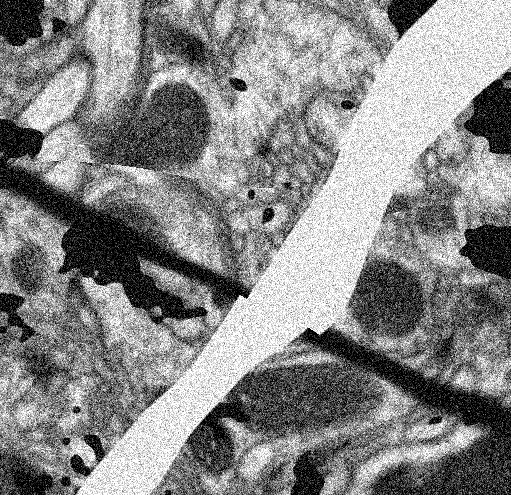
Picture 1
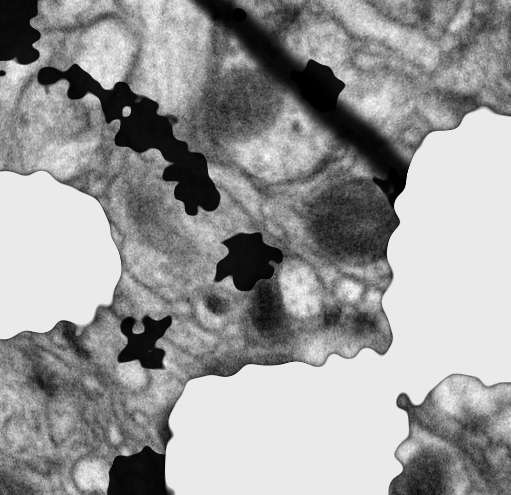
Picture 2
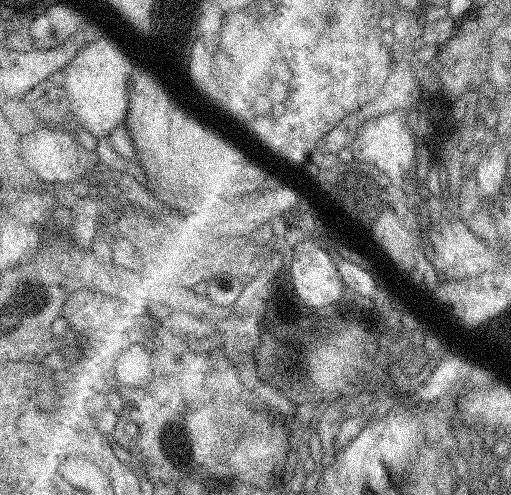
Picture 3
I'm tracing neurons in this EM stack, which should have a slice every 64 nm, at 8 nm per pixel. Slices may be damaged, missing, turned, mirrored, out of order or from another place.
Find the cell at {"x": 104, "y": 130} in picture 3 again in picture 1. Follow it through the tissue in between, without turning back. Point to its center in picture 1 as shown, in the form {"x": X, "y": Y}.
{"x": 60, "y": 101}

